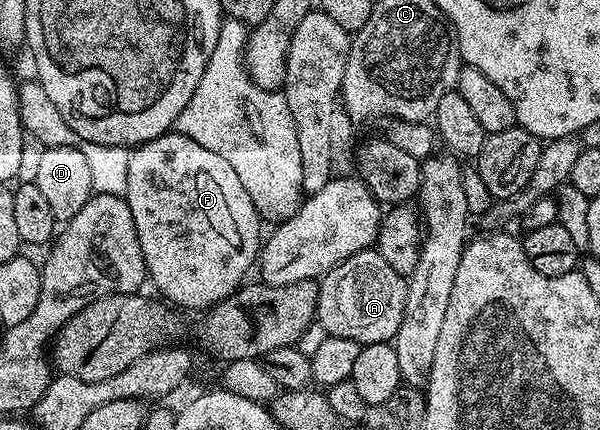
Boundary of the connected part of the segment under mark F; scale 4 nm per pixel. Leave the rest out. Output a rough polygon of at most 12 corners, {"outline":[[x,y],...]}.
{"outline":[[170,131],[130,152],[148,280],[205,311],[263,221],[227,159]]}

